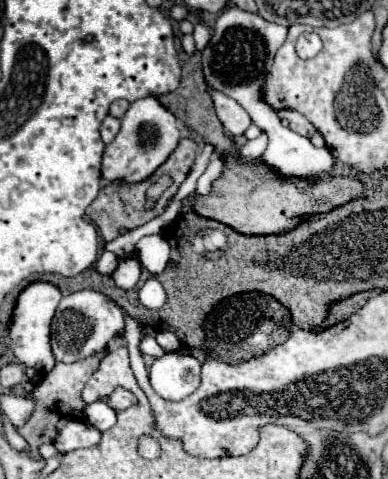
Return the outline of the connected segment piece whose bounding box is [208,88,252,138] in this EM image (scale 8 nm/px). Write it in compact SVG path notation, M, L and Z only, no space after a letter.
M208 88L208 90L212 94L214 108L216 108L216 114L218 114L222 126L226 128L226 132L240 138L248 130L248 126L252 124L250 116L244 112L244 108L236 100L228 98L226 94L222 94L222 92L214 90L214 88Z

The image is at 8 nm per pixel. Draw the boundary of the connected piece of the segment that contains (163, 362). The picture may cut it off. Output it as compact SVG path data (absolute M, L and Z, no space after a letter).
M166 352L148 370L150 386L166 400L182 400L200 384L200 362L194 356Z

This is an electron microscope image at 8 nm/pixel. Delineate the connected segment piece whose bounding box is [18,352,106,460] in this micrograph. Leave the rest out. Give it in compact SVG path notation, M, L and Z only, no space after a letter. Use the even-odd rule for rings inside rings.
M100 352L100 354L94 354L82 362L76 362L76 364L62 364L62 362L56 362L54 370L48 372L40 384L34 386L32 394L36 398L36 410L32 414L32 418L28 420L28 424L24 428L20 428L18 432L26 438L26 442L32 446L32 454L30 458L34 460L40 460L40 454L38 454L38 446L44 444L44 442L52 442L58 434L58 430L64 426L66 420L84 420L84 406L86 402L82 400L80 392L84 388L84 384L88 382L88 378L92 376L92 372L98 368L100 360L106 356L106 352Z

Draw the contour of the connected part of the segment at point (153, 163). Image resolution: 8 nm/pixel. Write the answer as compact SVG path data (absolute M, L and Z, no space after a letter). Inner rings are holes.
M148 96L130 104L122 118L122 128L112 144L106 146L102 158L102 178L114 182L124 178L126 182L142 182L154 174L154 170L170 156L180 142L180 122L168 112L156 96Z

